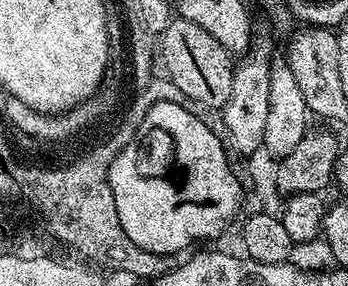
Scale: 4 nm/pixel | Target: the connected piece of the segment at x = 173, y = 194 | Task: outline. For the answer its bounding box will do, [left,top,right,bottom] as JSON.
[108,103,242,257]

